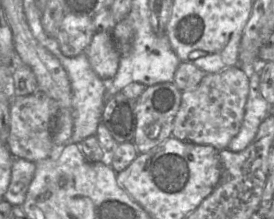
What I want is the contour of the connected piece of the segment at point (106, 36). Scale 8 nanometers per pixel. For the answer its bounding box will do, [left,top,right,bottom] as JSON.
[83,31,120,79]

